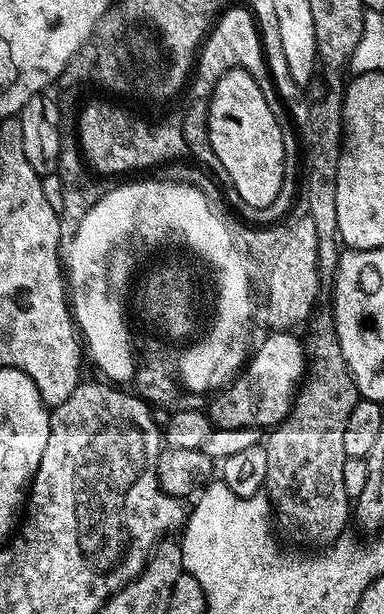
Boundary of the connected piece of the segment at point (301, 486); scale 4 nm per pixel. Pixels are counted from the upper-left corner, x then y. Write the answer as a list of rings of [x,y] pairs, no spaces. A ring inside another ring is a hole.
[[[330,327],[319,328],[308,340],[305,340],[305,352],[309,360],[309,371],[291,401],[289,414],[276,424],[265,436],[265,447],[269,458],[269,470],[265,495],[271,501],[276,517],[284,516],[299,531],[299,536],[307,546],[326,546],[344,535],[343,528],[349,524],[353,512],[352,501],[345,494],[343,472],[347,455],[345,454],[345,422],[353,414],[353,406],[361,397],[355,379],[347,368],[341,354],[341,346]]]

